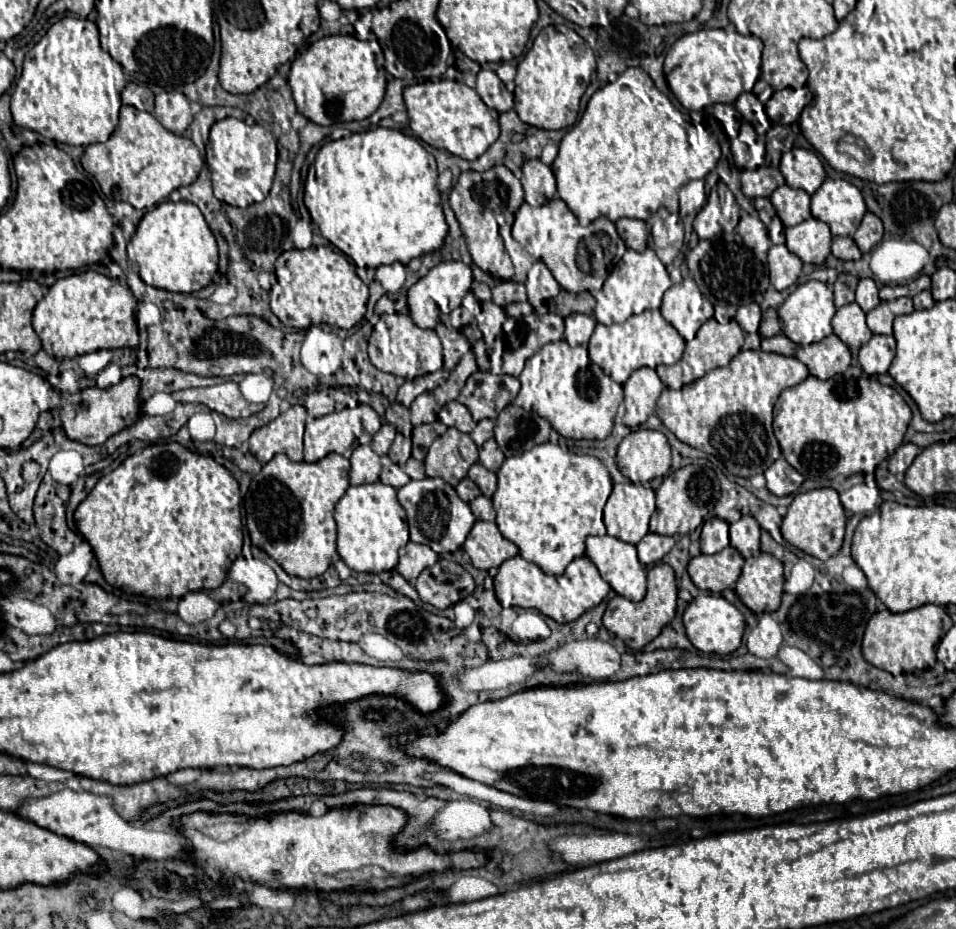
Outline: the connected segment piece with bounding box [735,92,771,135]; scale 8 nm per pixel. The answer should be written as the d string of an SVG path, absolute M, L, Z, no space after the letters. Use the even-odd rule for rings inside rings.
M753 92L741 94L735 102L735 108L741 114L743 120L753 126L758 135L765 135L771 128L771 122L765 114L765 108Z

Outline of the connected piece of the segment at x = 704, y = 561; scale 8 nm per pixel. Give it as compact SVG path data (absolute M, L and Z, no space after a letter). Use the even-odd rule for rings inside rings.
M725 548L717 554L699 554L691 558L687 572L699 590L719 594L731 588L743 568L743 556L735 548Z

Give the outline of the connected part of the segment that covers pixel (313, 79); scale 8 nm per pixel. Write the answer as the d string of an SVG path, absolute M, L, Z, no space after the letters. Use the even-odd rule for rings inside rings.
M325 36L317 42L313 42L303 54L299 54L293 64L288 76L288 84L293 92L293 100L297 104L297 110L311 122L319 126L335 126L343 122L353 122L353 120L365 120L369 118L379 104L383 102L387 86L387 72L383 68L385 58L378 41L357 40L355 36Z

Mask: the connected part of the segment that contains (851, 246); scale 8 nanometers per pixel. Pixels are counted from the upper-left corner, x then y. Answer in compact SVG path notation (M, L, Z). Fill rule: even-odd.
M833 236L833 256L839 260L859 260L861 252L853 242L853 238Z

